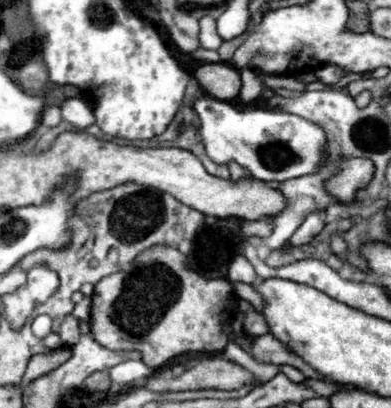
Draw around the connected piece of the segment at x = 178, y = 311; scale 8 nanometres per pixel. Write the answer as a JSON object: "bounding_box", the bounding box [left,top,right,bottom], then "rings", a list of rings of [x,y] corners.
{"bounding_box":[91,245,233,369],"rings":[[[157,245],[147,249],[137,259],[133,273],[113,273],[95,285],[91,305],[91,333],[93,339],[113,351],[137,349],[143,355],[143,363],[159,369],[173,357],[185,353],[219,353],[229,343],[223,333],[223,325],[233,317],[231,285],[227,279],[205,279],[189,267],[187,257],[175,249]]]}

